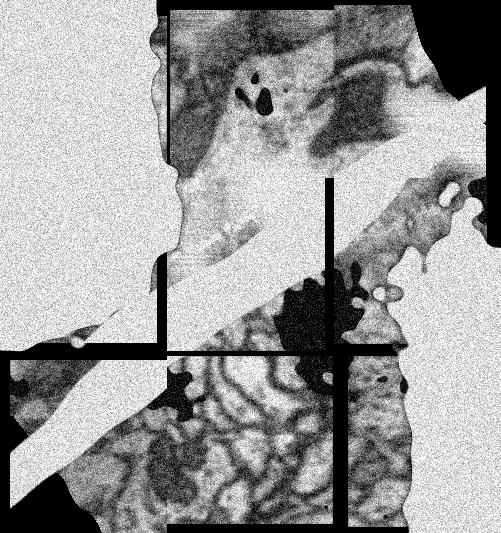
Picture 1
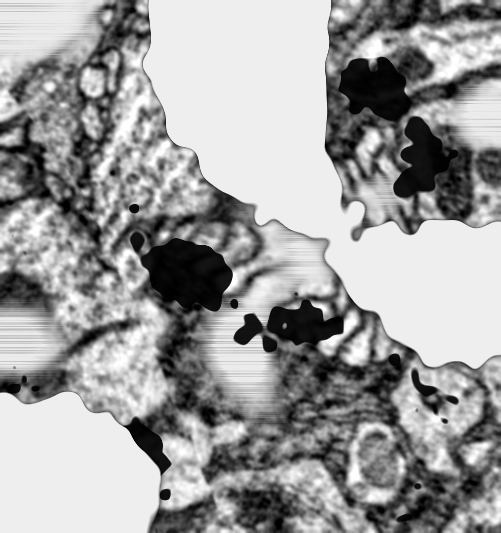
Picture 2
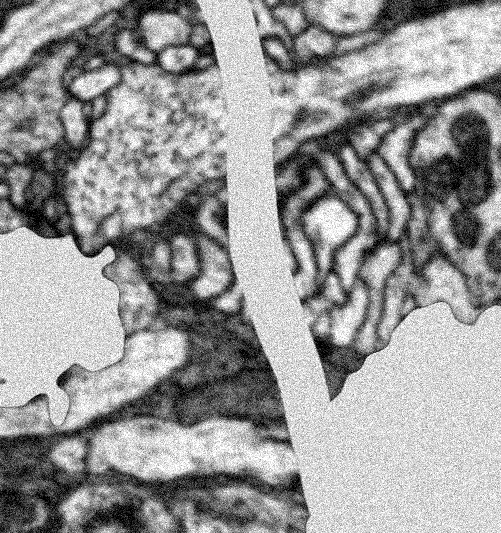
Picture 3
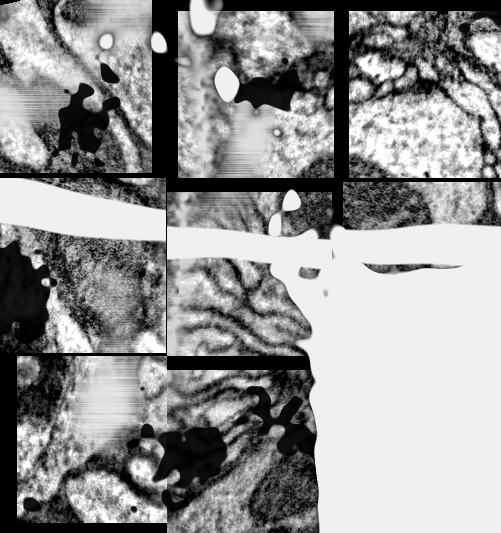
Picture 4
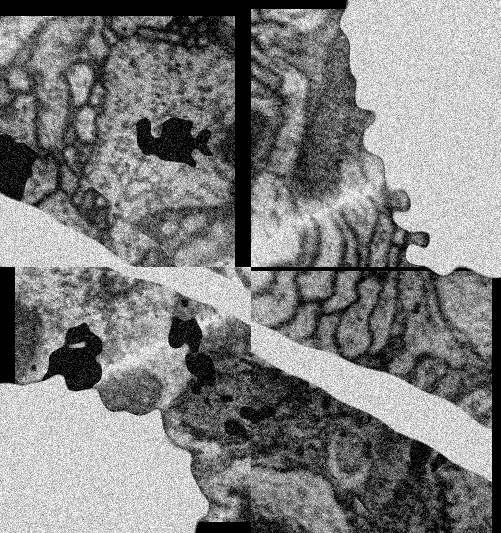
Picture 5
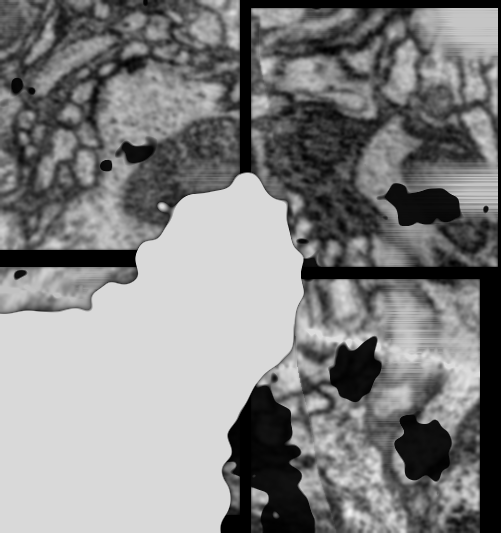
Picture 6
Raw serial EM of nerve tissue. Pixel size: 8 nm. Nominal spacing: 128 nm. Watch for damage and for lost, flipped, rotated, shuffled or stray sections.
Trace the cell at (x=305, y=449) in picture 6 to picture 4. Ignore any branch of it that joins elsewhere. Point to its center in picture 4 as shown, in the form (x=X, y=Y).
(x=152, y=376)

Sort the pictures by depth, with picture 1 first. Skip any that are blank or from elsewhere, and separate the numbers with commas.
1, 3, 2, 5, 4, 6

